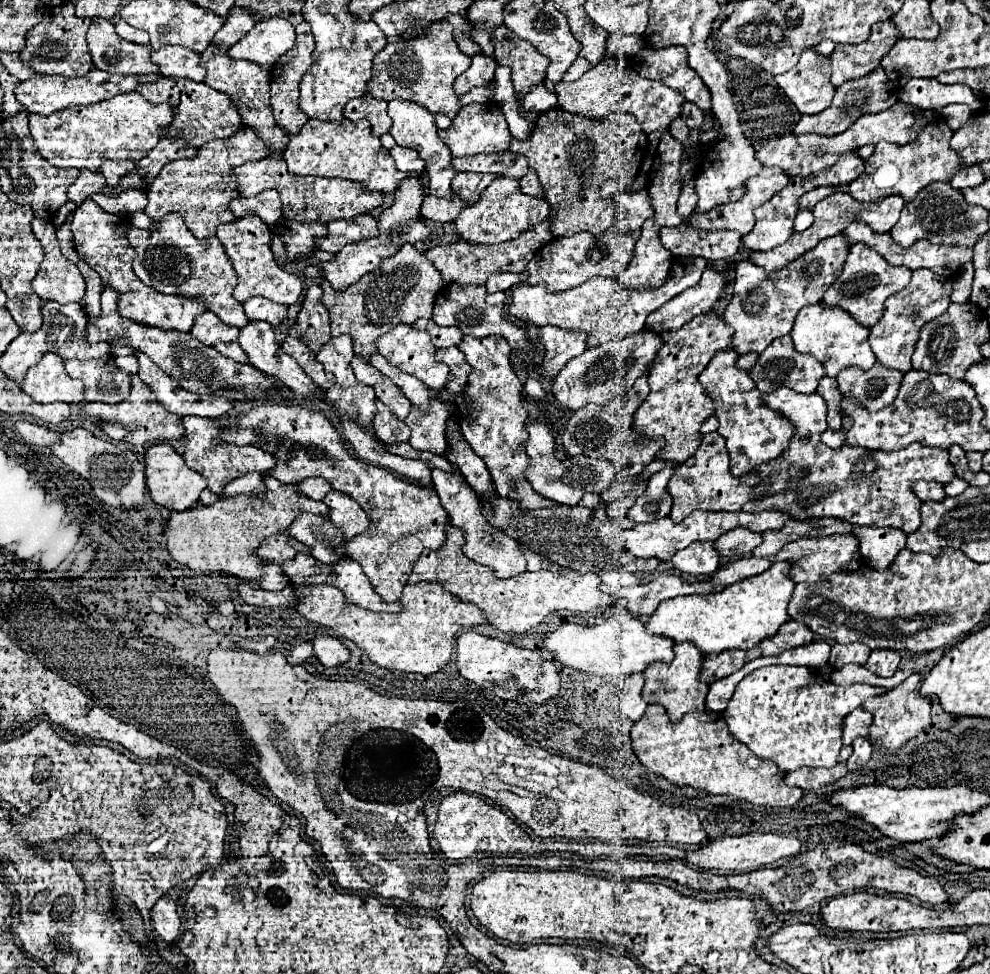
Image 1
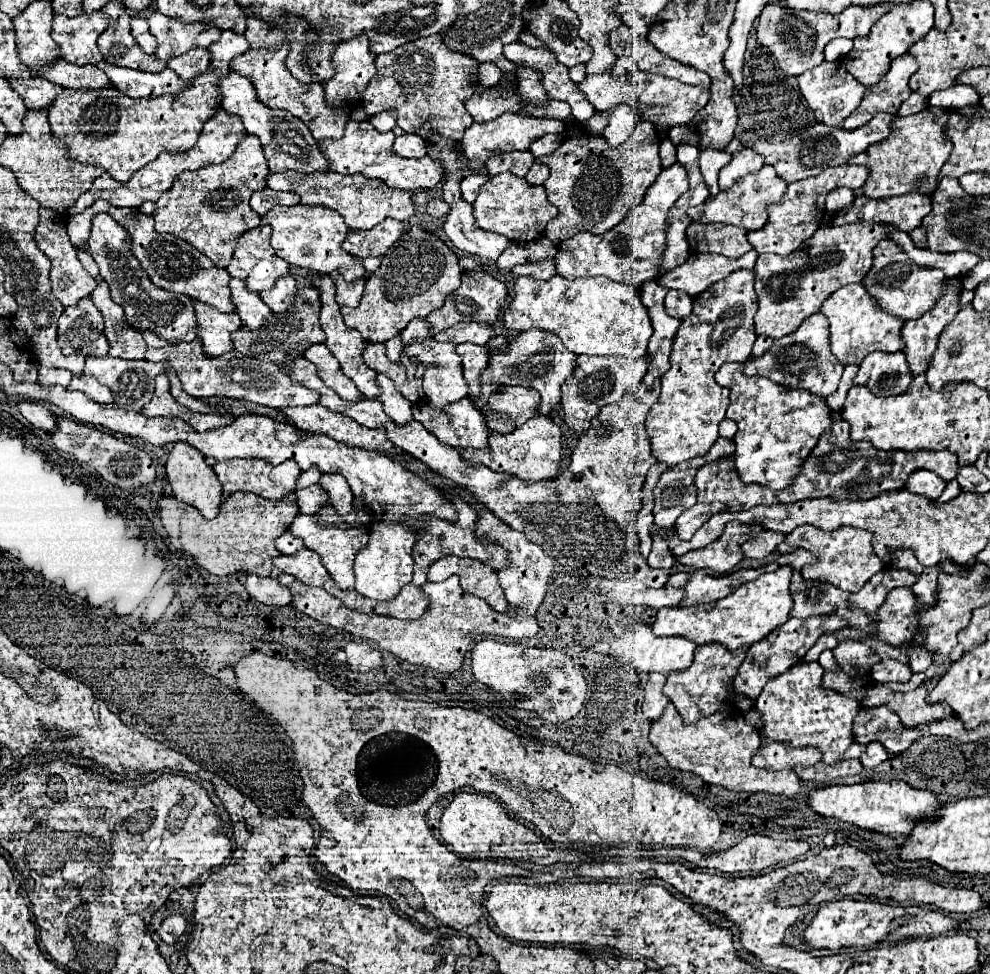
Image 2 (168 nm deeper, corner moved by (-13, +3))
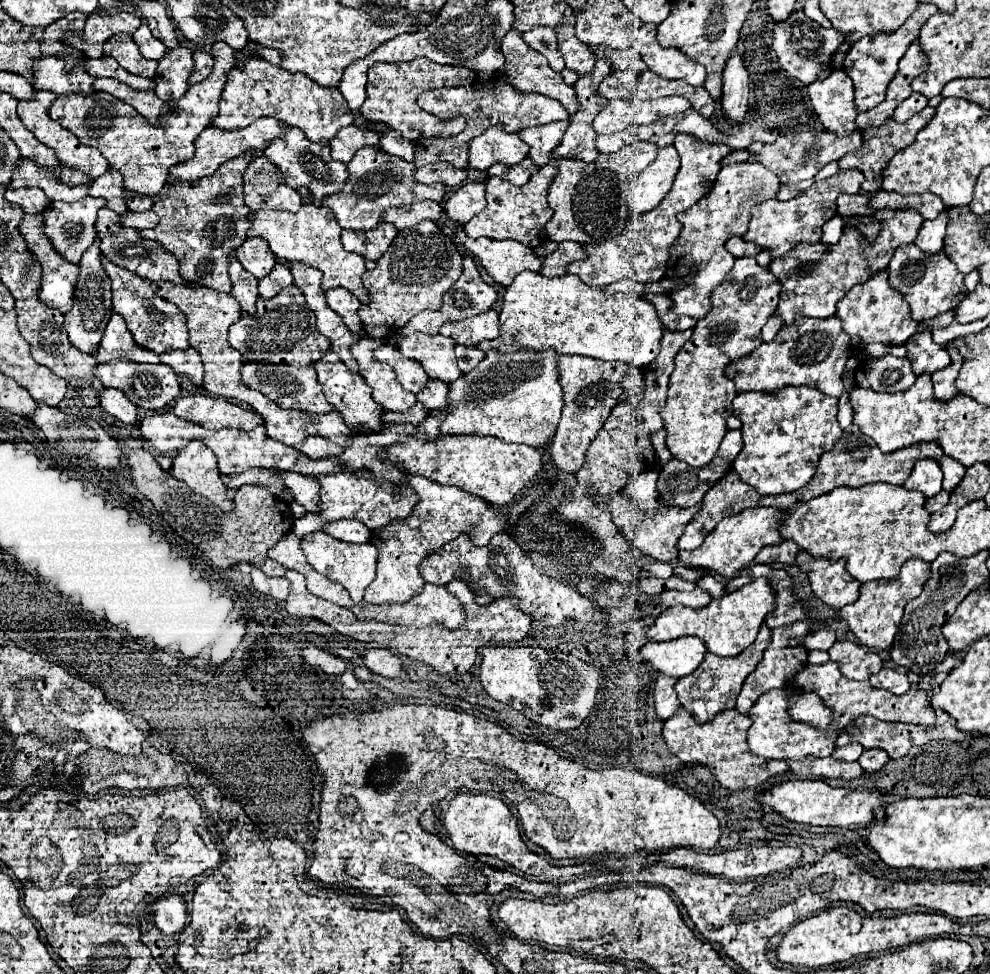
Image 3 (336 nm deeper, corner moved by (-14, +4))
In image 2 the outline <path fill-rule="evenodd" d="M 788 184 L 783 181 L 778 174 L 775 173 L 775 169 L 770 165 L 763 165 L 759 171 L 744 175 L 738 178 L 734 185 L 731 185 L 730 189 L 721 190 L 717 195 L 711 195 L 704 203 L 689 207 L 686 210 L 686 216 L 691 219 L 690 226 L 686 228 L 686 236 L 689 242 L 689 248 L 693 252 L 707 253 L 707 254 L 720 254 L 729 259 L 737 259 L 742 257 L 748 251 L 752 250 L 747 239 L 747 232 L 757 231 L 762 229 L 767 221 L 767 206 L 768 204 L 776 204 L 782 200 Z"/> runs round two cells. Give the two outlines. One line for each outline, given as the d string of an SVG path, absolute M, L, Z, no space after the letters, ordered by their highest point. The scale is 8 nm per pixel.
M763 165L759 171L738 178L730 189L721 190L711 195L704 203L689 207L686 216L691 222L699 224L726 224L743 227L746 232L762 229L767 221L768 204L776 204L782 200L788 184L783 181L770 165Z
M691 222L686 228L686 236L693 252L720 254L737 259L752 250L743 227Z

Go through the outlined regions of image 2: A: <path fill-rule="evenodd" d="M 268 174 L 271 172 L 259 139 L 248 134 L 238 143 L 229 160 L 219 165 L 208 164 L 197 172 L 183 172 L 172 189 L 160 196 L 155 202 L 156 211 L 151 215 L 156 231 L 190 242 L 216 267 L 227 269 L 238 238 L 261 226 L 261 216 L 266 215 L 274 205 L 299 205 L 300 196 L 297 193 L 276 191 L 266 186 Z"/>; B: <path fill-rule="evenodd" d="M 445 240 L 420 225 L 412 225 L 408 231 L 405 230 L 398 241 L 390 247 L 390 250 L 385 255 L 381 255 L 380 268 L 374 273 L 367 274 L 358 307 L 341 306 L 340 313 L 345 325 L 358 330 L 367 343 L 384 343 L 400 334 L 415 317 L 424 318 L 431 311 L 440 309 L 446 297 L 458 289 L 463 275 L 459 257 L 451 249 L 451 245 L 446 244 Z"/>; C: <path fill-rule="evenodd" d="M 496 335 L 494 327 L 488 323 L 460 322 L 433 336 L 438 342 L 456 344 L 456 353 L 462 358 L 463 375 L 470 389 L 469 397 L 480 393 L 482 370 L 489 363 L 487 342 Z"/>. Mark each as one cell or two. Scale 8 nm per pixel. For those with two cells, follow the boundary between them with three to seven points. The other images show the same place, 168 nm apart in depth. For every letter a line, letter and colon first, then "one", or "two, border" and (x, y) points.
A: two, border (266, 186), (257, 189), (248, 200), (249, 205), (261, 215)
B: one
C: two, border (456, 345), (462, 342), (471, 342), (486, 346)

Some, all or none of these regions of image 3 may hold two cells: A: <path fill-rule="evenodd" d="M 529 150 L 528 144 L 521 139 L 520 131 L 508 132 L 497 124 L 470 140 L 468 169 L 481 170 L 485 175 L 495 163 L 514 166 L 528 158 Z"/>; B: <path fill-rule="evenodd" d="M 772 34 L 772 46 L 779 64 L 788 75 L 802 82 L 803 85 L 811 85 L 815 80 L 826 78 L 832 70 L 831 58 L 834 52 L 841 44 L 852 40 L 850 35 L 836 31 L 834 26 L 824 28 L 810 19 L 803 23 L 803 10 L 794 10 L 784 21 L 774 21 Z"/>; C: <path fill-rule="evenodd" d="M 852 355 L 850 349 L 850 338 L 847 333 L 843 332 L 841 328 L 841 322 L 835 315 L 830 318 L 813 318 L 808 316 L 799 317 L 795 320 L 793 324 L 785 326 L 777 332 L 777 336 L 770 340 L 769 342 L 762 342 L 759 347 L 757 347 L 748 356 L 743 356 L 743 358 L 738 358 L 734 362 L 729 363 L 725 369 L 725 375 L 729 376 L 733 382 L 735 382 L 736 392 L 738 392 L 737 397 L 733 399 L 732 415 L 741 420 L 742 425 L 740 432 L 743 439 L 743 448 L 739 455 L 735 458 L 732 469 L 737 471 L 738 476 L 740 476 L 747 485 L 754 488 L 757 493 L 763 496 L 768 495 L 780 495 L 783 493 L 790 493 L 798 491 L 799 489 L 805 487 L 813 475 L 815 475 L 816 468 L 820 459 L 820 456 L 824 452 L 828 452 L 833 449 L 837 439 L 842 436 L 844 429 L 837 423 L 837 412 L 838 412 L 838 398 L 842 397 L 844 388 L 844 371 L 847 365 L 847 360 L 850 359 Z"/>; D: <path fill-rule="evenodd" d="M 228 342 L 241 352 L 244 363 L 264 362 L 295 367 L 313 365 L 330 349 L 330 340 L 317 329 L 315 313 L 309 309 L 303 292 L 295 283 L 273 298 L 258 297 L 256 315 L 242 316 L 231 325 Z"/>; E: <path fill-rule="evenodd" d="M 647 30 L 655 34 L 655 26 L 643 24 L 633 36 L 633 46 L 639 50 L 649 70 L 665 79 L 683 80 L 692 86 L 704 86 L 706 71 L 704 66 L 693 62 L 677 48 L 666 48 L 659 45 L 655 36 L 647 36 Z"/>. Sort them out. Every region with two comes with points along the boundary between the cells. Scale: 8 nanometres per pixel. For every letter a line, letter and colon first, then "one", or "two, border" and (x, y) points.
A: one
B: one
C: two, border (738, 393), (745, 390), (770, 392), (780, 387), (798, 385), (814, 387), (837, 399)
D: one
E: one

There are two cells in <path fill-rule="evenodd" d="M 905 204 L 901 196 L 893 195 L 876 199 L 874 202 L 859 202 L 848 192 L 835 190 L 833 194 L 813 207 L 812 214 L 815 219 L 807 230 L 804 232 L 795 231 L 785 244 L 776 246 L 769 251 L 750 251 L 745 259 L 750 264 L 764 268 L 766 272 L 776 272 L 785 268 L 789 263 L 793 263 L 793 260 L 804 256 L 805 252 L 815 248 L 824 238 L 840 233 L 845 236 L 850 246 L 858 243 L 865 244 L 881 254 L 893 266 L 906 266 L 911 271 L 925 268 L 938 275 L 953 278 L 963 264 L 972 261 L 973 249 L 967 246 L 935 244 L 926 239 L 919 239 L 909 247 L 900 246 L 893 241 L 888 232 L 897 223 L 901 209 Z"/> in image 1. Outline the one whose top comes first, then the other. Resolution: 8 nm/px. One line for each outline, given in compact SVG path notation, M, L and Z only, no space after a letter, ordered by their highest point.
M834 191L833 194L821 200L816 206L813 207L812 214L815 216L813 224L807 228L804 232L794 232L781 246L776 246L769 251L750 251L745 259L750 264L756 264L761 268L764 268L766 272L776 272L781 268L793 263L793 260L805 255L805 252L815 248L817 244L821 243L824 238L835 236L843 229L852 223L853 221L865 222L880 233L889 232L893 225L897 223L899 219L901 209L905 205L905 201L901 199L901 196L887 196L885 198L876 199L874 202L859 202L855 200L848 192Z
M853 221L840 234L845 236L850 246L858 243L865 244L865 246L869 246L869 248L877 251L878 254L881 254L889 264L906 266L911 271L925 268L930 270L930 272L936 272L938 275L953 278L963 264L973 259L973 249L967 246L935 244L926 239L919 239L909 247L900 246L900 244L893 241L889 233L880 233L872 230L868 224L860 221Z

